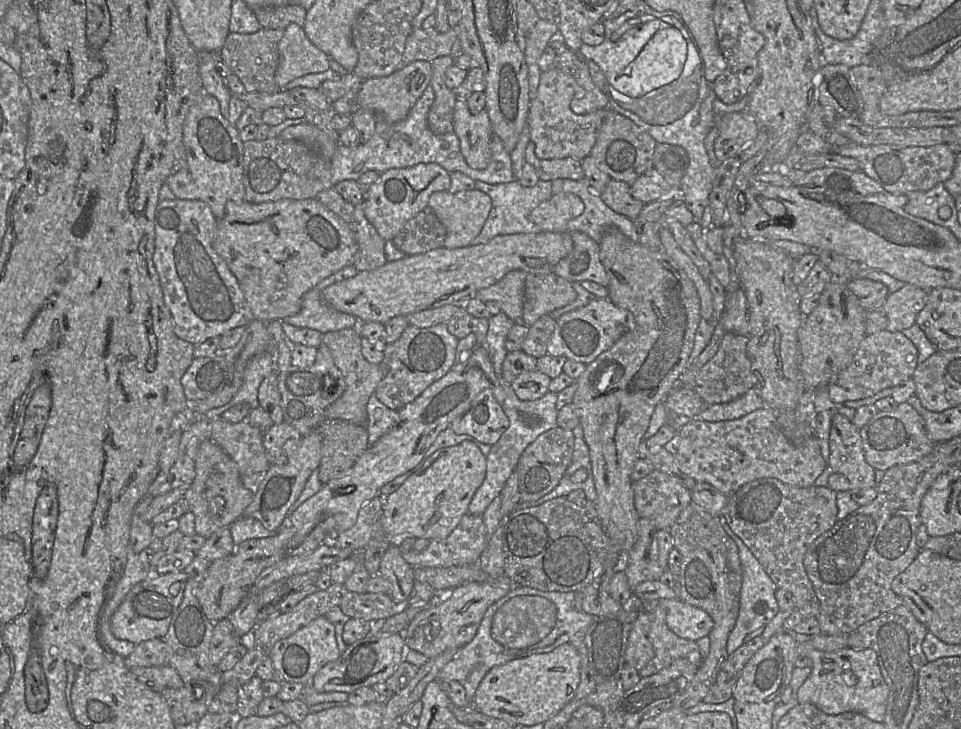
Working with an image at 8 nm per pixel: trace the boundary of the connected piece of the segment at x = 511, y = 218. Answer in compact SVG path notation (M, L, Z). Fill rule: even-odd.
M477 180L474 189L489 195L492 206L481 232L471 241L470 245L485 244L498 235L543 232L538 225L531 221L530 213L541 202L552 197L552 181L539 180L533 187L525 187L517 180L500 184L488 184Z

